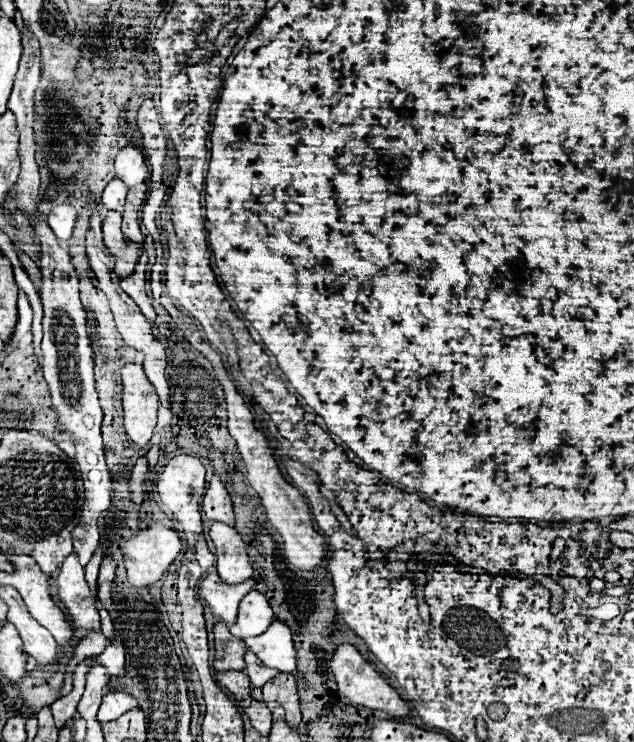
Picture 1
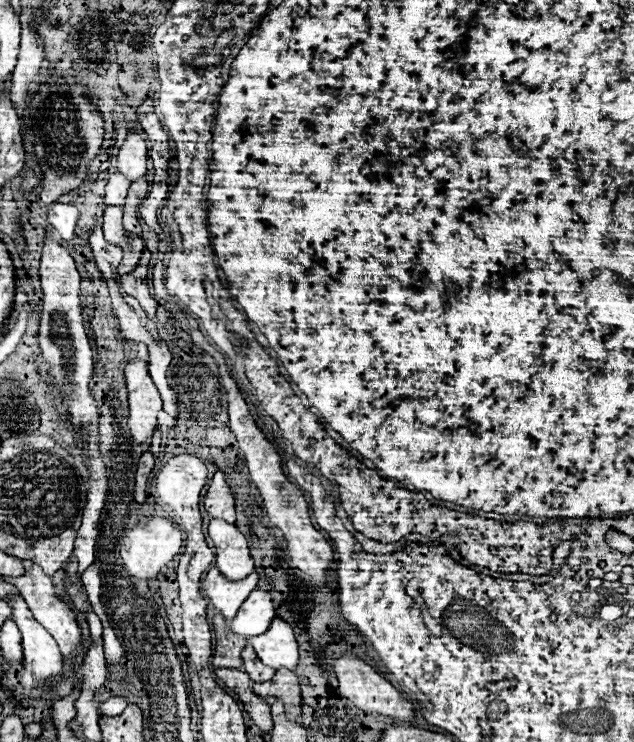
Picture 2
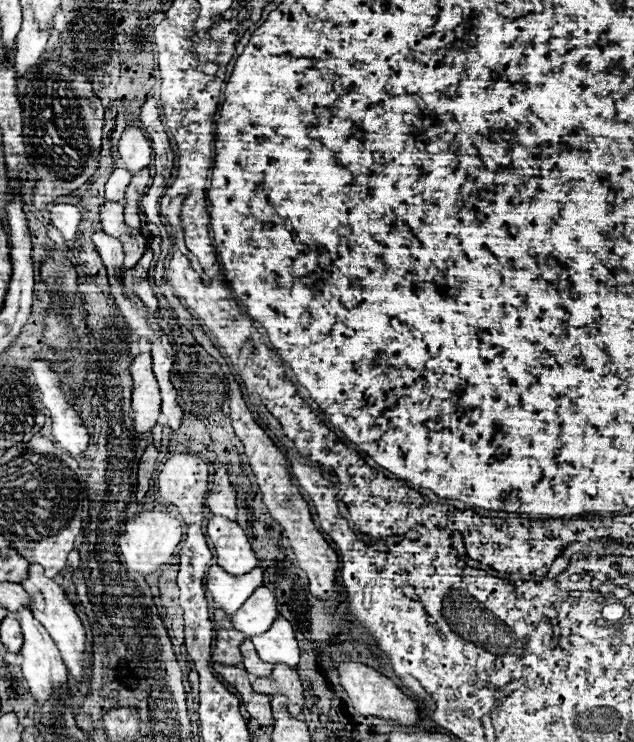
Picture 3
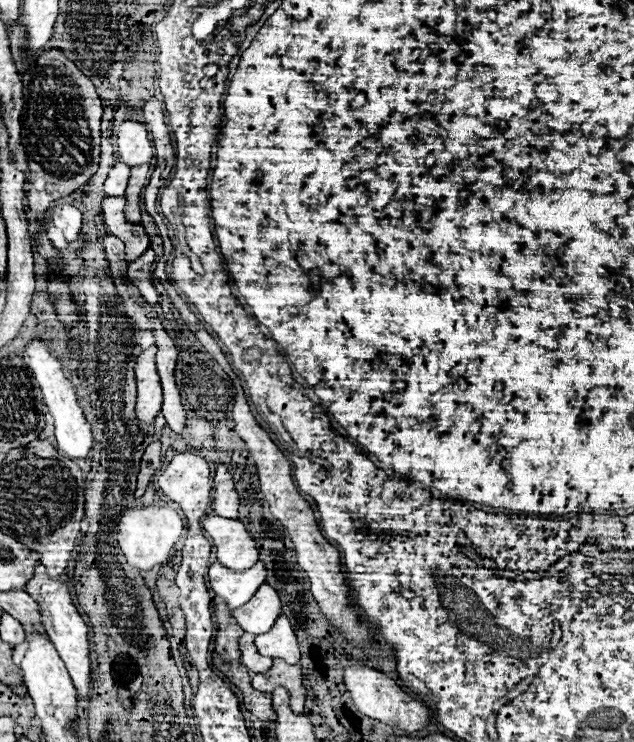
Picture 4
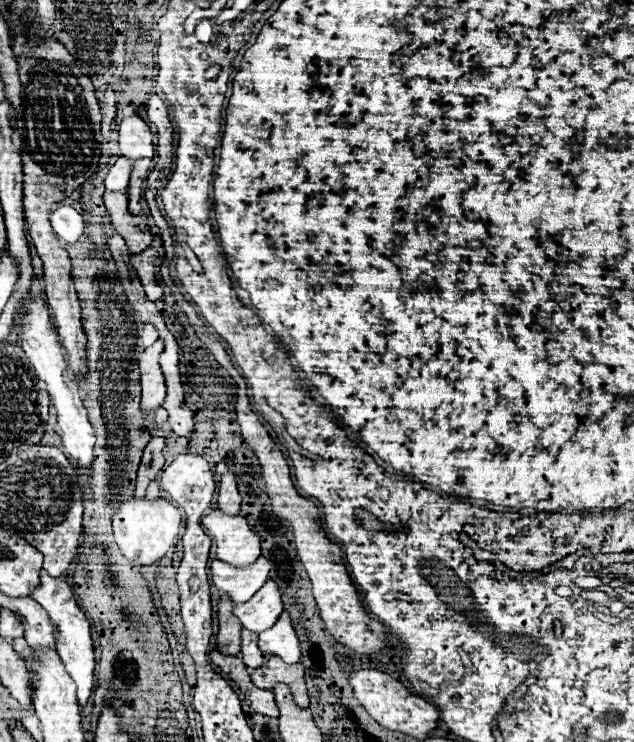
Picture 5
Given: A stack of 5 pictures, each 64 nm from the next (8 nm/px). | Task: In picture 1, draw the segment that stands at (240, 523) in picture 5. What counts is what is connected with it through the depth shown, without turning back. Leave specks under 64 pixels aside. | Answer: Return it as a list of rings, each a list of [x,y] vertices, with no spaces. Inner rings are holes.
[[[214,522],[210,526],[210,538],[216,548],[216,568],[224,582],[240,584],[252,576],[252,564],[246,554],[246,544],[234,526]]]

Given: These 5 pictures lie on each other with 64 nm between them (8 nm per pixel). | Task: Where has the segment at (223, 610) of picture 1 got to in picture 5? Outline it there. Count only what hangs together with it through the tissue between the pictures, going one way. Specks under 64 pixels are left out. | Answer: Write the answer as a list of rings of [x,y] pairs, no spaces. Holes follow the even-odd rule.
[[[260,556],[256,562],[248,566],[232,566],[228,562],[212,560],[210,574],[214,586],[222,594],[228,594],[234,604],[240,604],[252,598],[254,592],[260,590],[260,586],[264,586],[270,568],[272,564],[264,556]]]

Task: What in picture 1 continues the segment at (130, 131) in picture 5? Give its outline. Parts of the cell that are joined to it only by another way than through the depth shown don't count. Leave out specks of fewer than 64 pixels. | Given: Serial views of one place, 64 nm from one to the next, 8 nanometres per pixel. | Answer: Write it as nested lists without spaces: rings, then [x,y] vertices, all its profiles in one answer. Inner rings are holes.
[[[128,142],[128,146],[122,148],[122,152],[116,156],[114,168],[116,168],[116,178],[126,182],[128,186],[144,182],[148,176],[148,166],[140,144]]]

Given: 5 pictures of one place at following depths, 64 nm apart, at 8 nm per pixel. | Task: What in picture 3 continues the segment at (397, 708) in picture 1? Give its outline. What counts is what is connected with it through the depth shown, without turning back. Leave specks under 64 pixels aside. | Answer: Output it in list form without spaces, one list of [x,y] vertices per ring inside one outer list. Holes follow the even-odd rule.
[[[344,662],[338,666],[340,684],[354,702],[354,708],[364,716],[376,716],[384,720],[396,720],[400,726],[416,726],[420,722],[420,708],[414,700],[410,700],[390,678],[382,676],[374,668],[360,662]]]

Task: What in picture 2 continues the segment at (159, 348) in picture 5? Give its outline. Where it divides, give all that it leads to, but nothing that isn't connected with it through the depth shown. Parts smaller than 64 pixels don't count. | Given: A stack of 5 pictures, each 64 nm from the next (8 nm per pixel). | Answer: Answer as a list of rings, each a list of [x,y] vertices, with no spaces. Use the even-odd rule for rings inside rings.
[[[136,358],[136,360],[128,362],[124,368],[124,374],[126,374],[126,382],[128,382],[130,434],[136,442],[144,444],[146,440],[150,440],[150,436],[156,428],[156,418],[158,418],[158,412],[162,410],[162,400],[148,374],[146,358]]]

